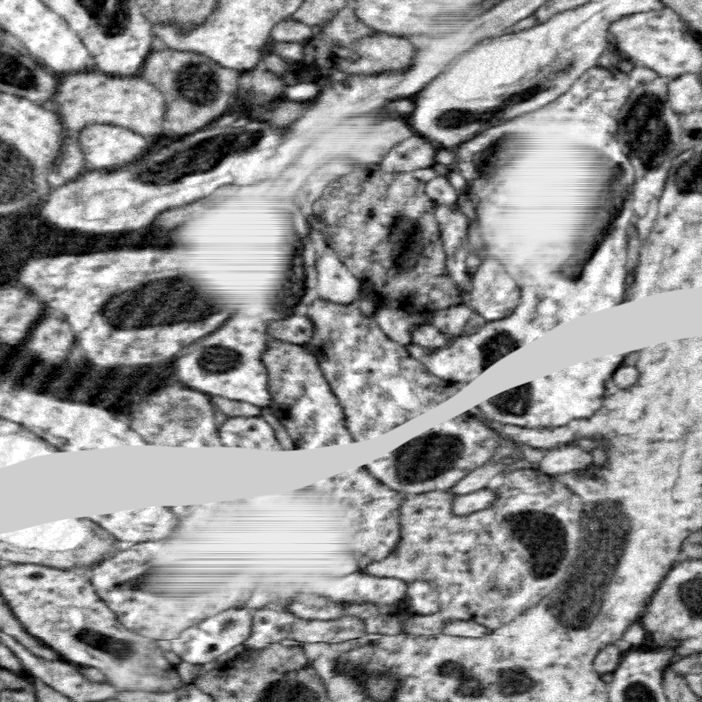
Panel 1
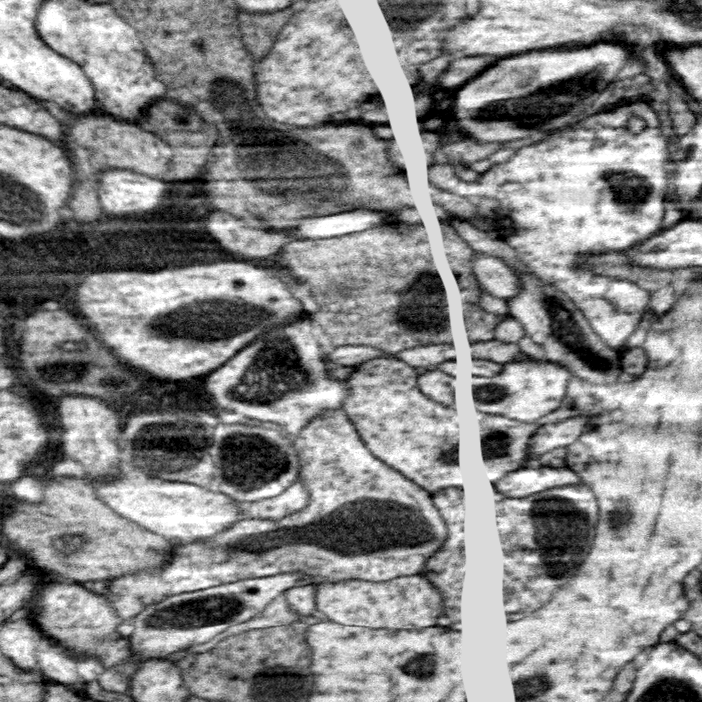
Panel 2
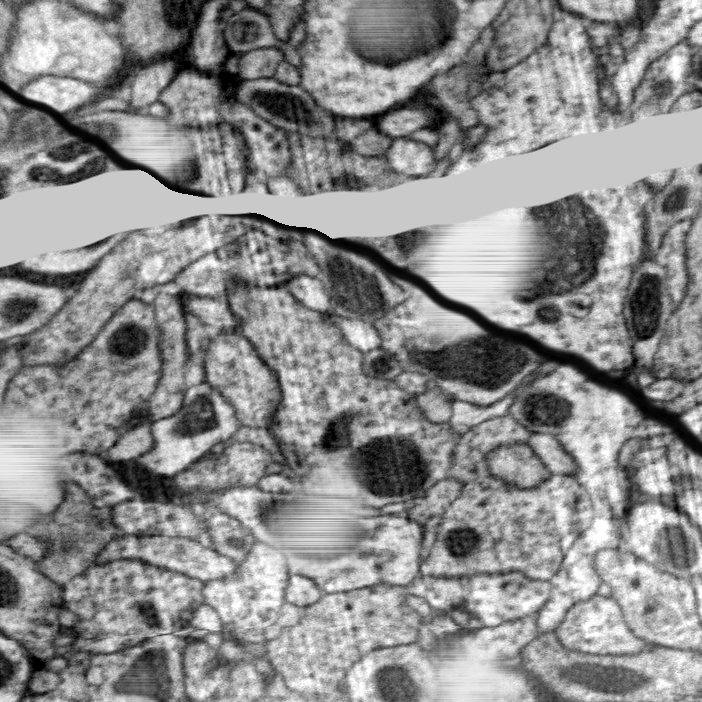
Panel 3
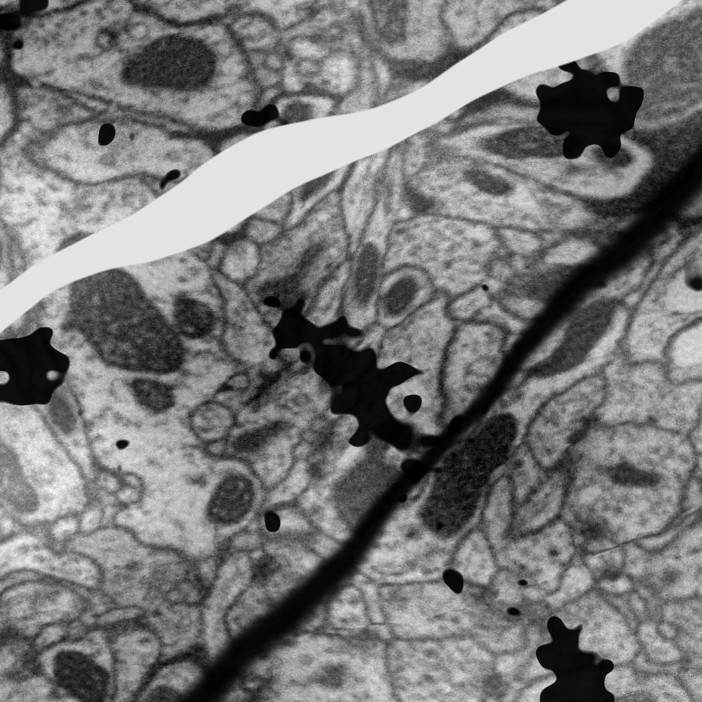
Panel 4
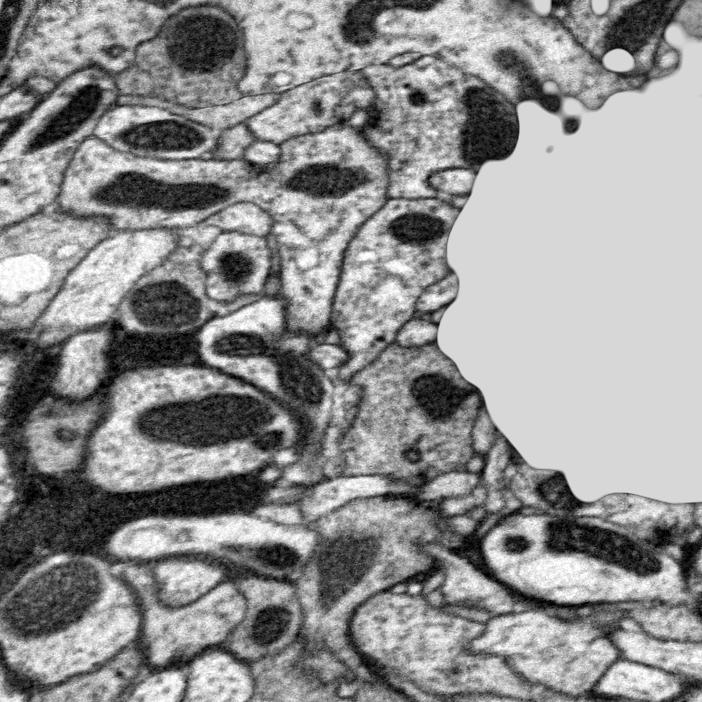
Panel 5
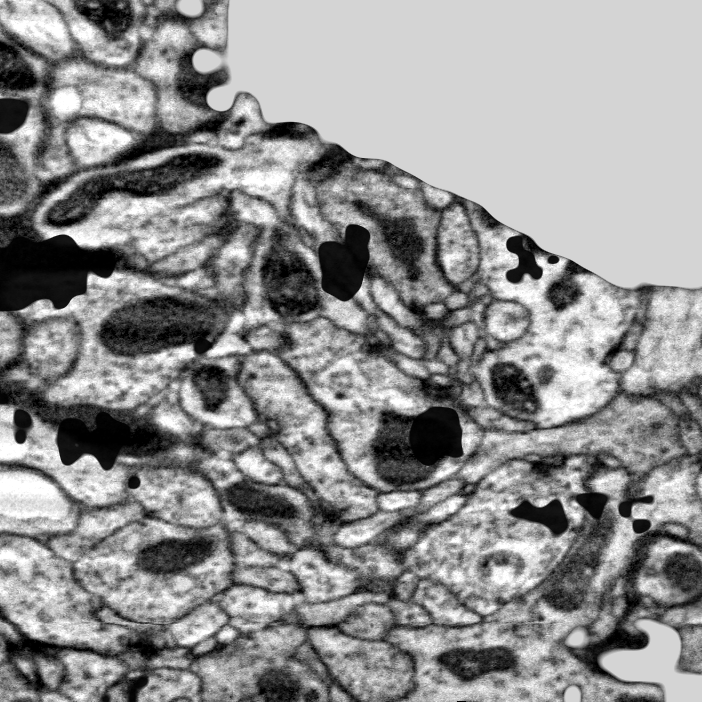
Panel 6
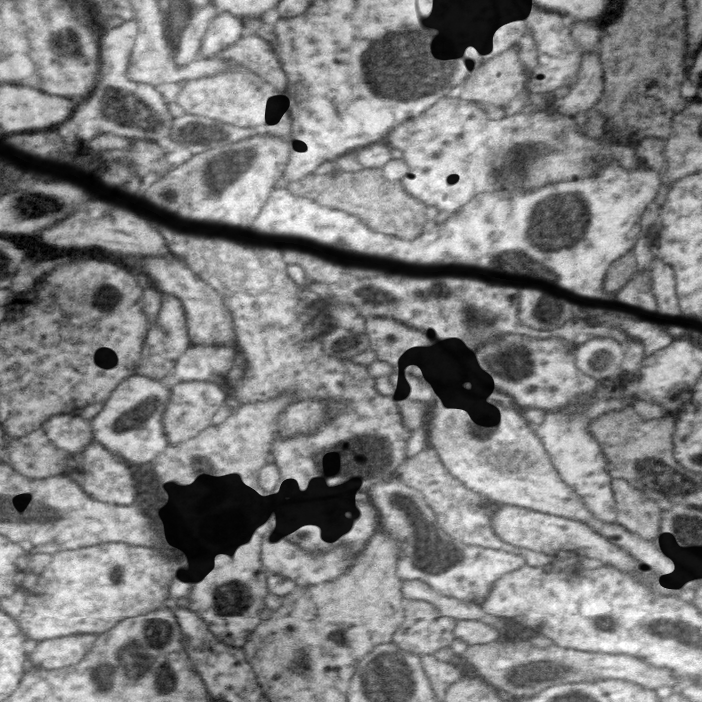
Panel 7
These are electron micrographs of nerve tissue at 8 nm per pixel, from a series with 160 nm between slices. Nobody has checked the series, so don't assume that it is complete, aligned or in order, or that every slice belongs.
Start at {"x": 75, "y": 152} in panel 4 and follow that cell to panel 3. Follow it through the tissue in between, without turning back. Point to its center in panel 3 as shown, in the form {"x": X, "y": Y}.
{"x": 400, "y": 123}

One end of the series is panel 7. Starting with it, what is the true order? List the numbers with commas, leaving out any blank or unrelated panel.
7, 3, 4, 6, 1, 5, 2

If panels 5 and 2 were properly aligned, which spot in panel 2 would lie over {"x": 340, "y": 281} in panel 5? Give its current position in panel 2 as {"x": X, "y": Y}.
{"x": 346, "y": 424}

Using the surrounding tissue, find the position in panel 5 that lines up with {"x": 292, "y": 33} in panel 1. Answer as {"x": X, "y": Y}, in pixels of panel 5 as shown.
{"x": 377, "y": 656}

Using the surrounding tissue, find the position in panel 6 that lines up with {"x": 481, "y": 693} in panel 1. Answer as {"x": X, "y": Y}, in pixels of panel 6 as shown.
{"x": 478, "y": 681}

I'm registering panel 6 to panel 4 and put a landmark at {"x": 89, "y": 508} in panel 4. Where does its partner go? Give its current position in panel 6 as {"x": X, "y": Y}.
{"x": 661, "y": 360}

